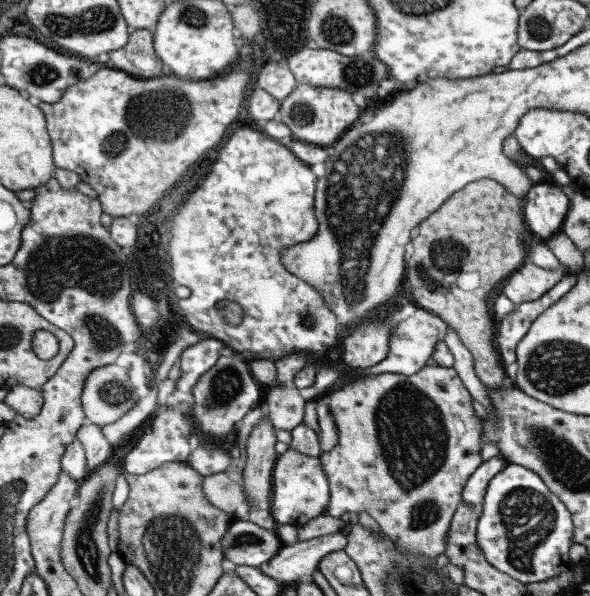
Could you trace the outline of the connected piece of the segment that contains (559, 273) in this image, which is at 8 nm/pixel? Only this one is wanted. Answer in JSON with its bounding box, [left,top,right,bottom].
[503,260,566,305]

